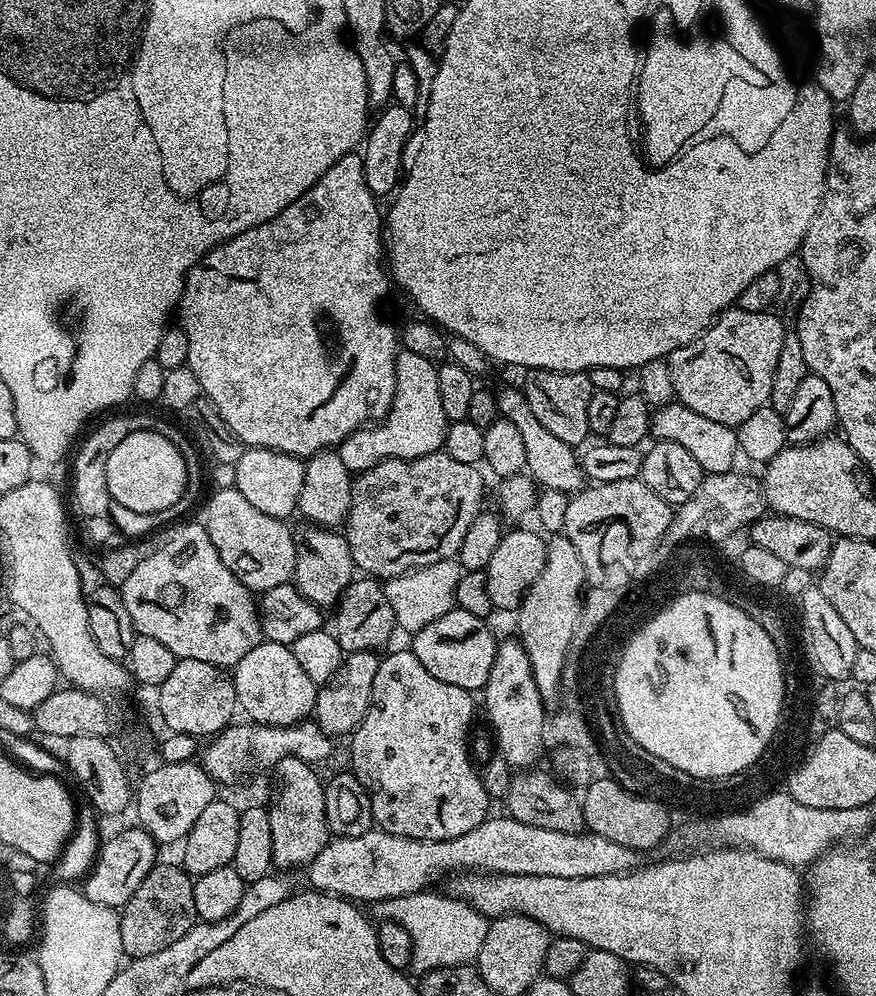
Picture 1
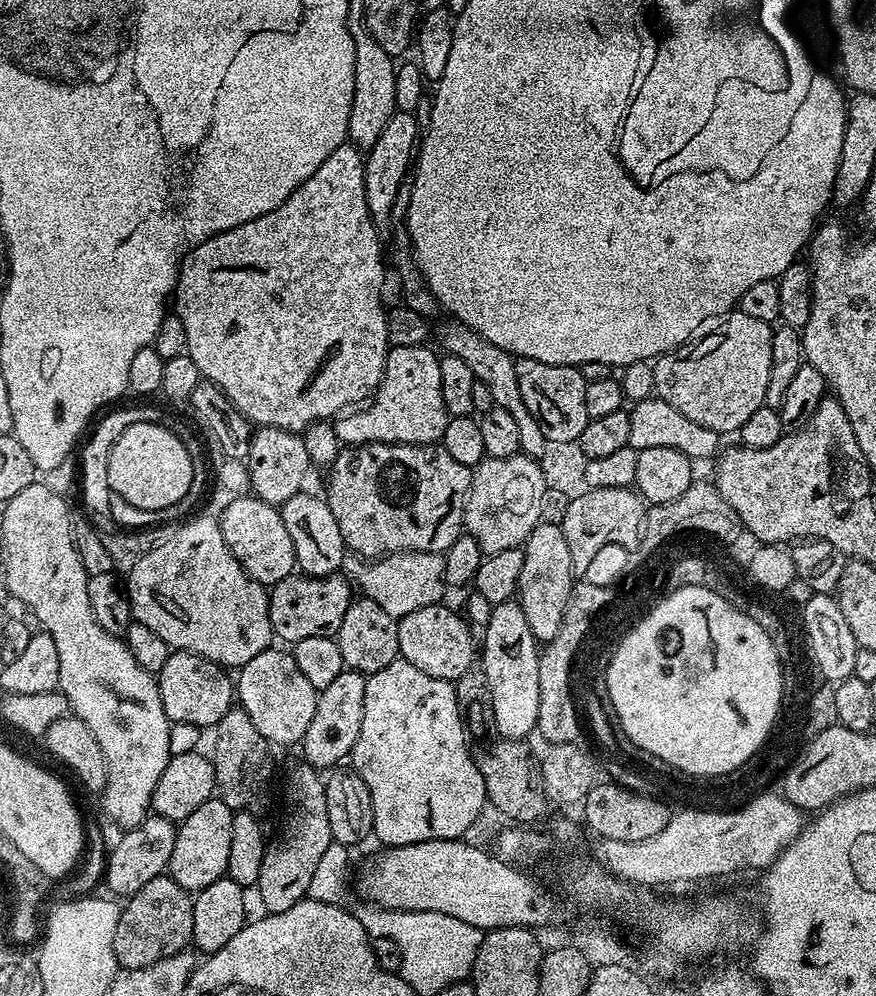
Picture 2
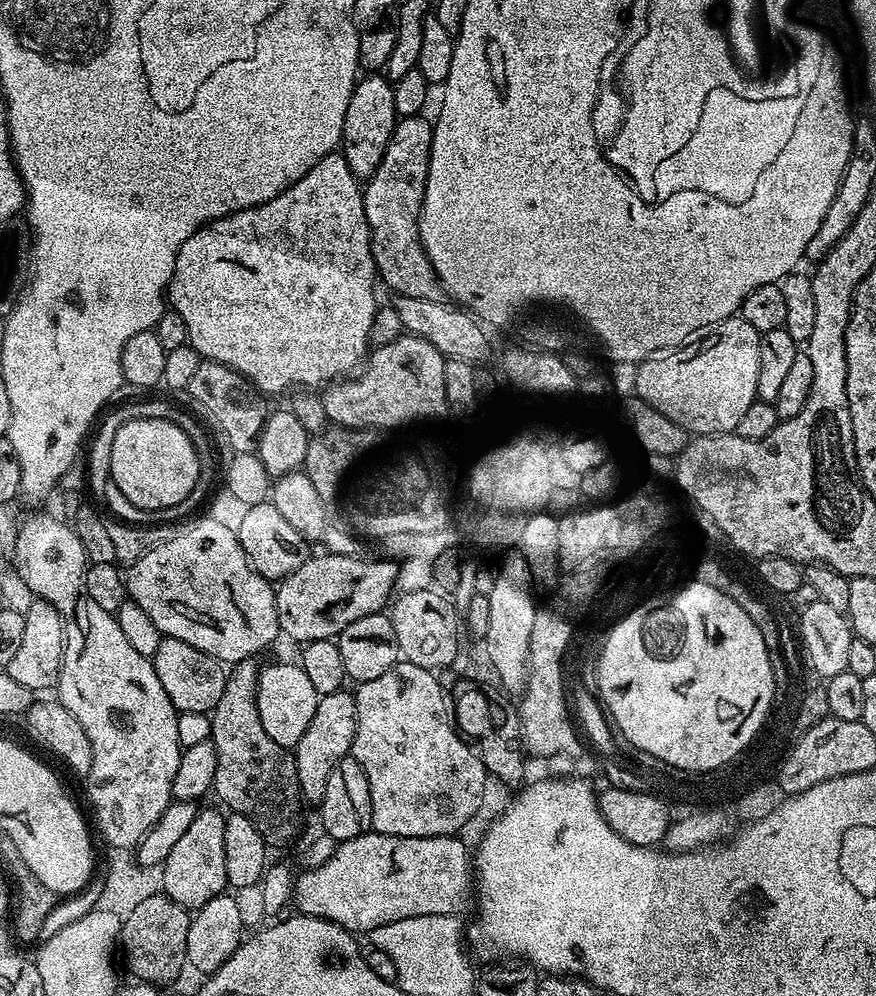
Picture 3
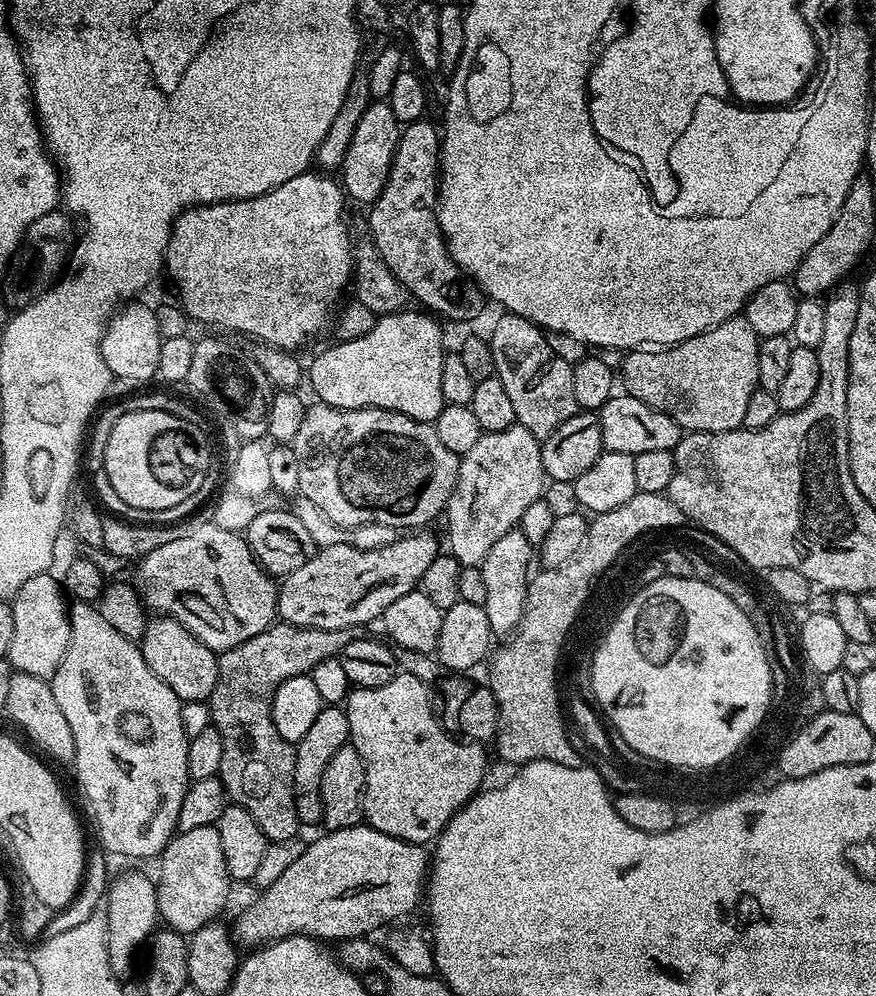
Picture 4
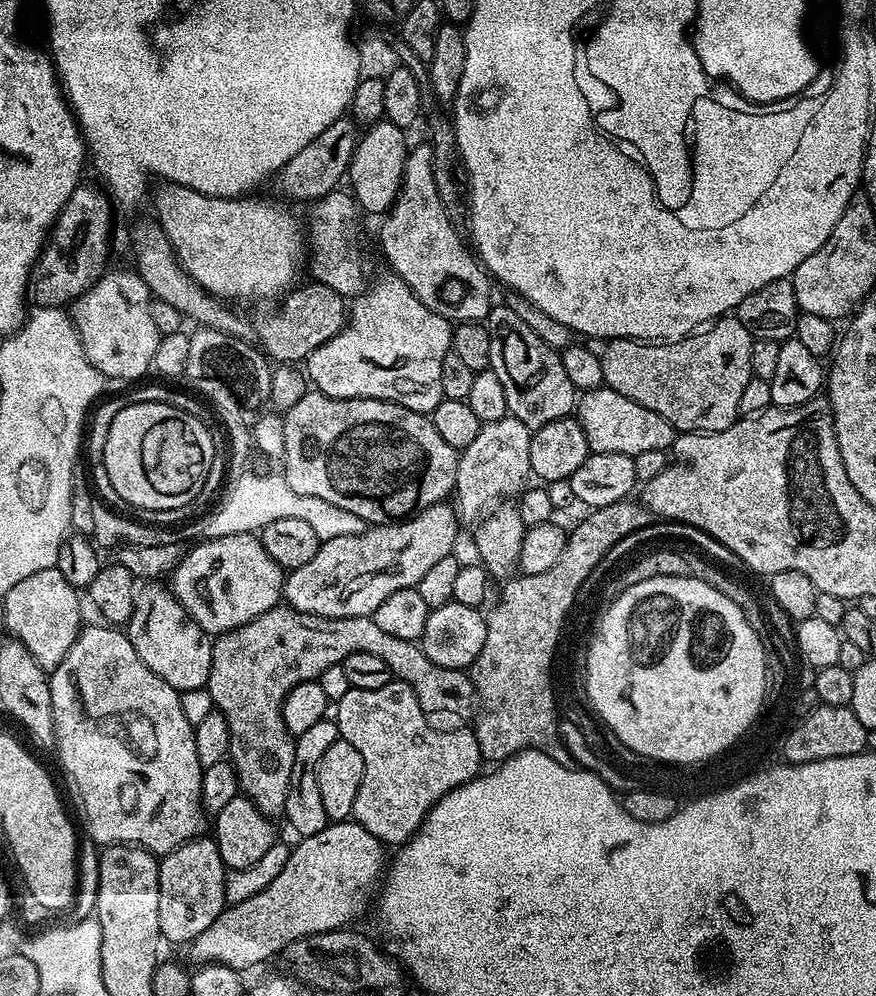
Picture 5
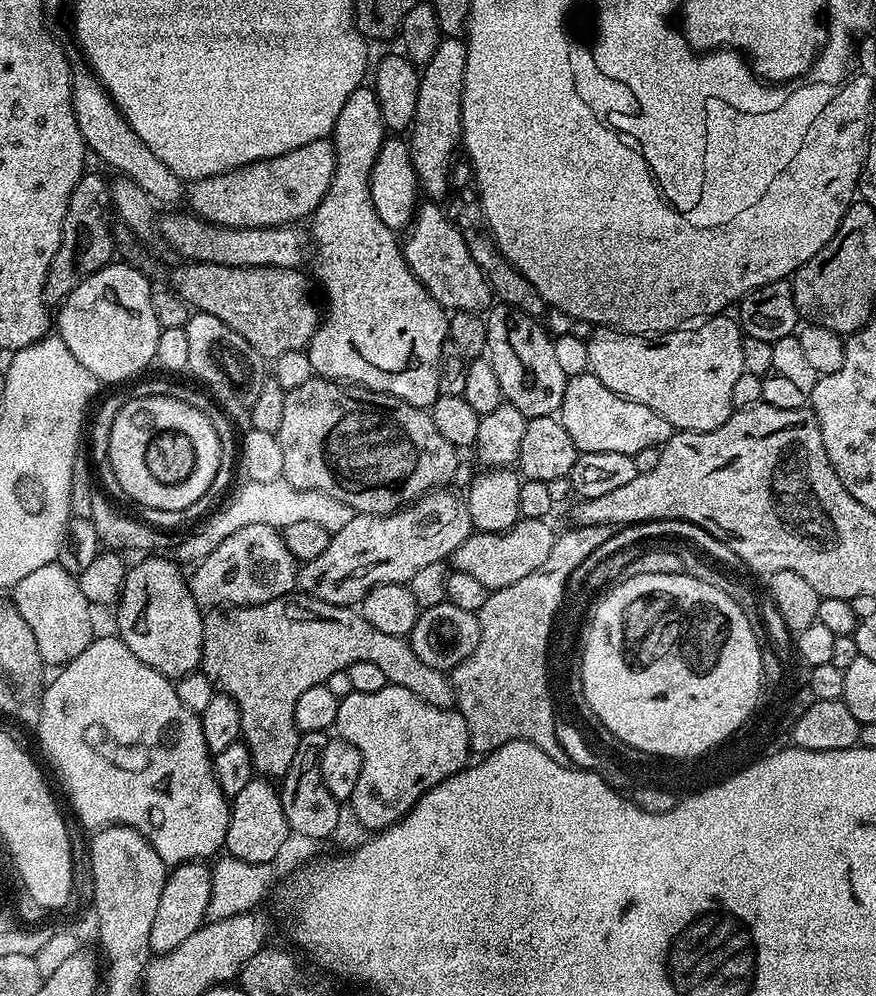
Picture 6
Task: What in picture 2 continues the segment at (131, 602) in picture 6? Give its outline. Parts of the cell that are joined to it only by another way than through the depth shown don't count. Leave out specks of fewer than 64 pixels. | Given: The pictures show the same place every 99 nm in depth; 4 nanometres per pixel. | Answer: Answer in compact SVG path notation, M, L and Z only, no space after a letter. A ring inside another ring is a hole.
M169 651L166 666L162 666L162 670L156 676L156 685L162 698L162 710L166 710L166 718L173 724L190 722L190 726L198 726L202 730L212 730L234 706L233 677L221 665L193 652Z

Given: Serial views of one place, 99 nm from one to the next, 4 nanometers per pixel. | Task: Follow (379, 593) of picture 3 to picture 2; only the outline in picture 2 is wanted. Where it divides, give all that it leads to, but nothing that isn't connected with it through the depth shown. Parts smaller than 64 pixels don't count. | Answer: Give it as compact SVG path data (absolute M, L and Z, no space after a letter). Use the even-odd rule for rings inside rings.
M293 574L282 578L277 584L271 585L268 592L268 613L273 637L277 641L285 640L288 646L304 638L335 637L354 599L354 592L351 591L353 589L348 581L340 574L322 577Z

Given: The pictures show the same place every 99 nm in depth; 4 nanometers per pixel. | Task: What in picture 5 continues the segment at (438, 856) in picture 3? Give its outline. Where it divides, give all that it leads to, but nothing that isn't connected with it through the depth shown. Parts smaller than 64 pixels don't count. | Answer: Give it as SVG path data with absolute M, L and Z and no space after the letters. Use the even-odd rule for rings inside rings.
M329 822L322 830L318 830L318 834L303 837L299 843L291 849L289 860L274 882L246 901L228 904L224 913L192 940L190 951L197 965L225 964L237 970L252 968L255 964L266 963L271 956L279 957L296 940L319 936L321 932L347 929L355 916L363 914L368 896L377 895L386 868L385 845L374 838L370 830L355 822Z

